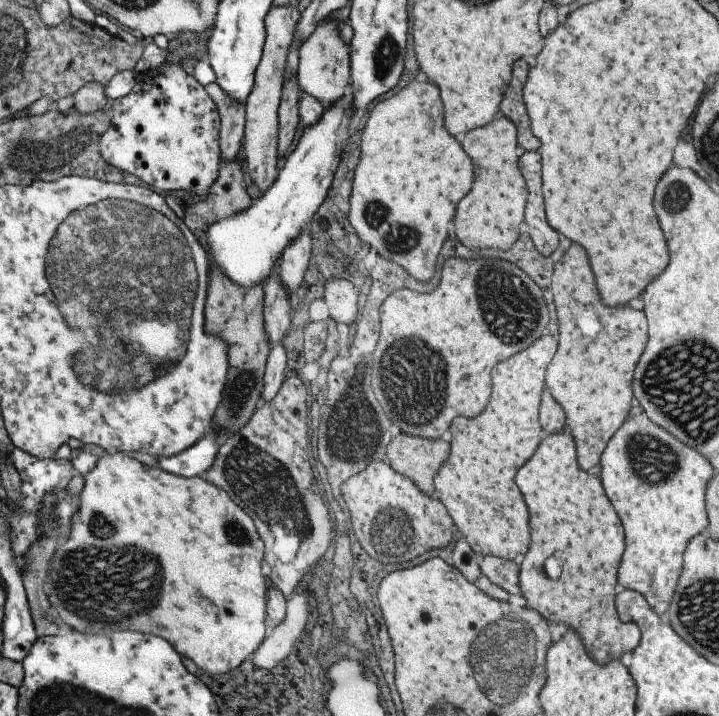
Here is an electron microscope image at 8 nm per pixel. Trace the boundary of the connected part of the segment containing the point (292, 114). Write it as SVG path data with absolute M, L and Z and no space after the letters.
M295 73L284 80L281 89L281 100L277 107L277 157L285 156L289 152L289 145L293 140L297 125L300 125L298 94L301 92L303 90L297 86Z

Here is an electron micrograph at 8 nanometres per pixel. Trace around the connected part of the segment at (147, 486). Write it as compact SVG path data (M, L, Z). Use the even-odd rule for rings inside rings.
M123 451L99 457L95 466L82 478L83 487L77 497L77 512L73 514L73 519L69 524L69 536L53 553L50 558L51 568L46 572L46 580L52 588L48 594L48 604L62 627L80 633L99 634L103 630L105 632L117 630L119 626L135 626L135 628L127 628L127 630L147 632L147 634L155 634L155 636L165 638L175 648L175 652L190 658L197 668L201 668L209 674L219 674L219 672L225 674L229 670L237 668L244 659L249 658L250 654L257 650L268 631L263 623L266 614L268 584L265 584L266 578L261 575L259 569L261 560L264 559L264 544L261 542L255 526L253 526L254 520L245 516L245 513L231 502L226 492L209 481L200 477L174 475L157 467L149 467L126 453L124 454Z

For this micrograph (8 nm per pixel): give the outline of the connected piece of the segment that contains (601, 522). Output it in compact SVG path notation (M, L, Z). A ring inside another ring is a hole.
M557 432L543 435L542 438L533 456L515 474L515 484L529 512L529 548L518 568L519 592L525 598L525 607L532 608L546 621L567 625L581 640L587 656L595 664L605 666L611 660L619 661L625 652L633 652L641 638L639 628L633 622L621 622L613 606L615 572L623 552L623 528L601 488L599 478L577 468L576 450L571 436L567 432ZM549 556L555 556L563 562L561 576L557 580L547 578L543 572L543 560Z

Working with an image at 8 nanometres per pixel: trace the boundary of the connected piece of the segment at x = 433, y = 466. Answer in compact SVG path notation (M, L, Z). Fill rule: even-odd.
M397 434L387 445L385 462L413 481L425 496L434 496L433 476L449 456L449 443Z

